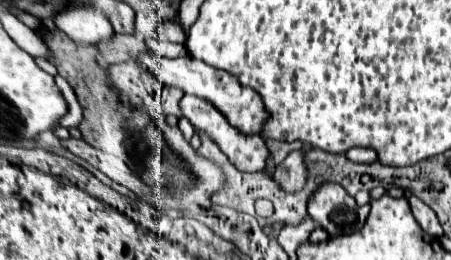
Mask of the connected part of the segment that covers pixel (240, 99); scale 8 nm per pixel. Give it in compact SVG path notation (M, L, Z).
M140 53L136 57L136 61L140 65L144 65L146 69L150 69L156 75L156 79L160 79L162 83L174 85L174 87L182 89L184 93L196 95L200 99L208 99L228 119L228 123L232 127L236 127L238 131L242 131L244 135L256 135L260 131L260 127L264 123L264 105L260 103L260 97L250 87L240 85L240 81L234 75L230 75L228 71L210 67L204 61L198 61L190 55L176 57L176 59L164 59L154 53Z

